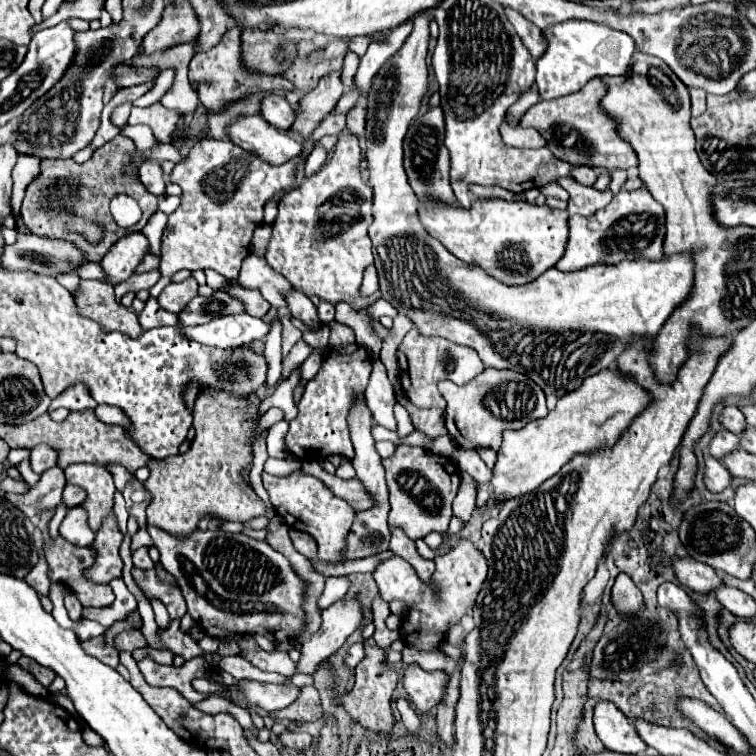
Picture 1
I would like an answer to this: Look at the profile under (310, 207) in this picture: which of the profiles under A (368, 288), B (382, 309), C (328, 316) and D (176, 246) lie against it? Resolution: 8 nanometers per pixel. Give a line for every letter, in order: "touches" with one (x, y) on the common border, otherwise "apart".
A: touches (361, 283)
B: touches (371, 303)
C: touches (328, 301)
D: touches (288, 192)

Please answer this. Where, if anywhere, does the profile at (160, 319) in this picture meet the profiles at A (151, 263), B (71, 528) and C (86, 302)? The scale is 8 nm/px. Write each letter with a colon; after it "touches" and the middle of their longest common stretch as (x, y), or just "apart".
A: apart
B: apart
C: touches (140, 323)

